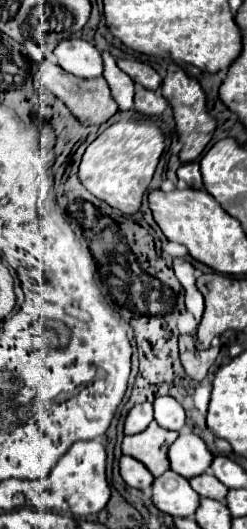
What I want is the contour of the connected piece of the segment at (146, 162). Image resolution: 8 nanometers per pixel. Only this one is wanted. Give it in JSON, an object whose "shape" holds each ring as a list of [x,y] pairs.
{"shape":[[[119,121],[107,127],[85,149],[79,165],[79,179],[89,193],[105,201],[107,205],[129,215],[137,213],[163,149],[165,149],[165,139],[159,127],[133,123],[133,121]]]}

